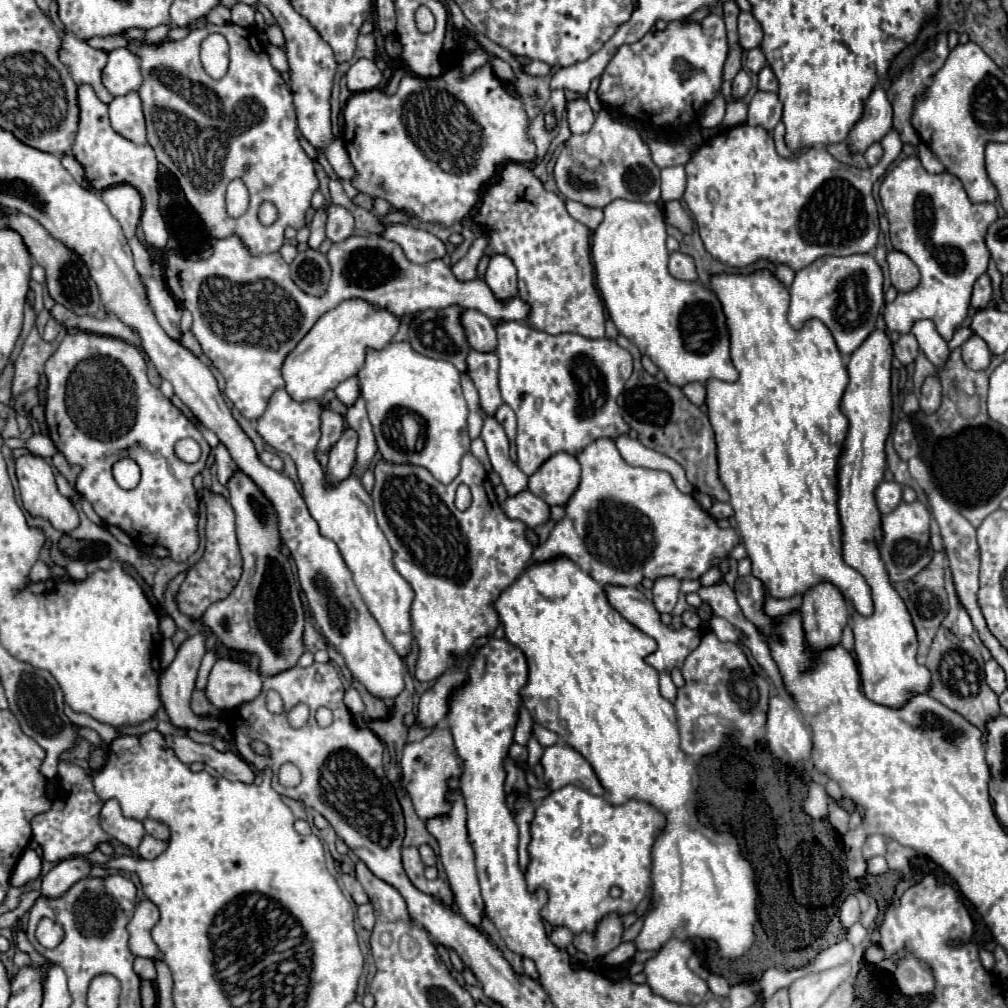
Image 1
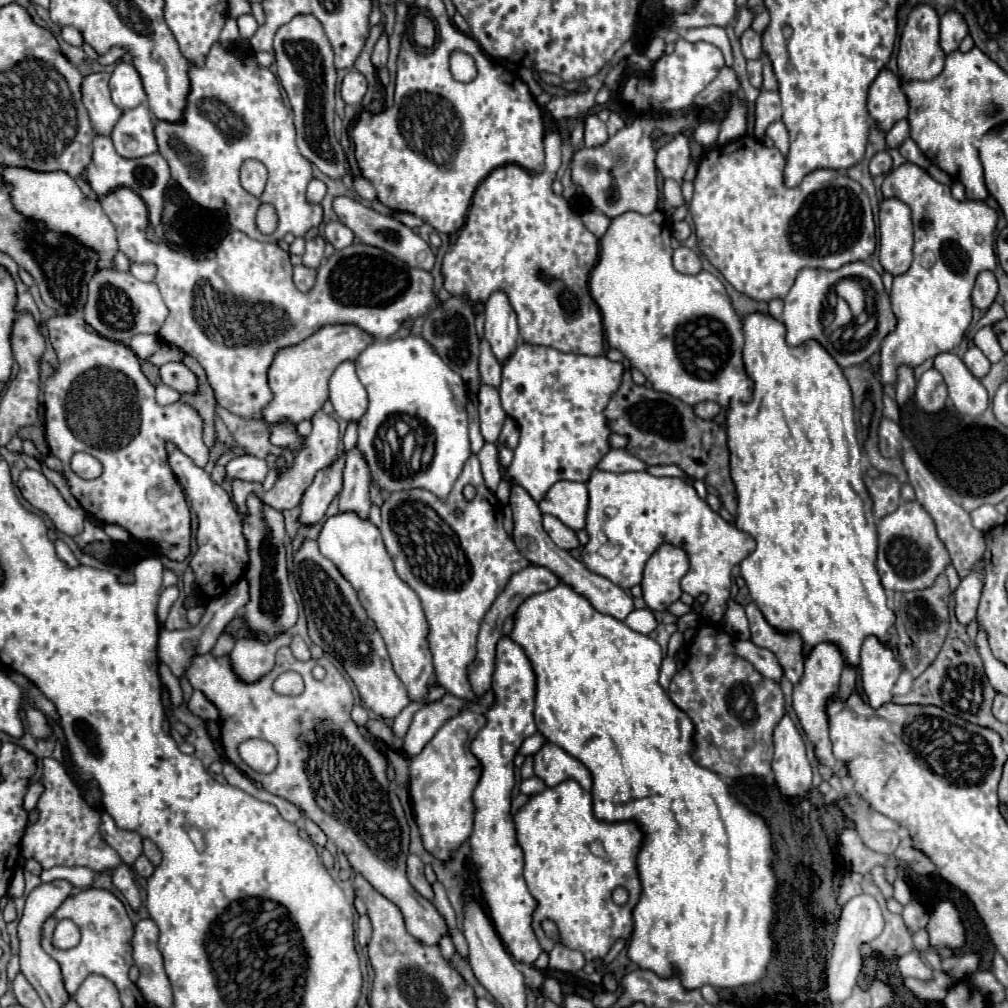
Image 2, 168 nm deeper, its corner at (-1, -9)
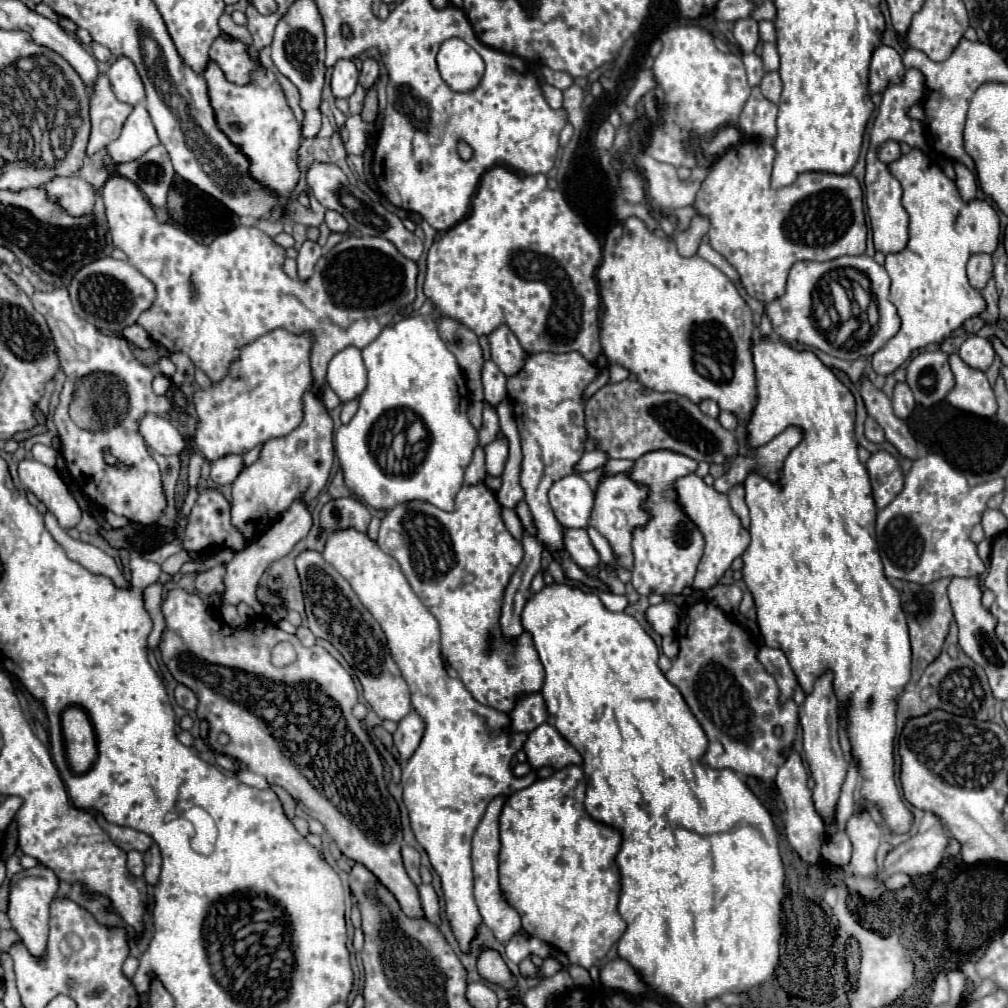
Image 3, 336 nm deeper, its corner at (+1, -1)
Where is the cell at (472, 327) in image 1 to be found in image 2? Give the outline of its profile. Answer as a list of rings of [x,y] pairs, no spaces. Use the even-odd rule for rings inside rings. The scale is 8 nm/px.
[[[480,339],[480,377],[482,377],[482,383],[498,387],[500,385],[500,371],[502,371],[502,365],[496,361],[488,341]]]

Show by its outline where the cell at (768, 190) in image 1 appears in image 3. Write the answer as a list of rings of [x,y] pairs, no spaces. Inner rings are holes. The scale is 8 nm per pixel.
[[[746,141],[728,149],[712,165],[694,201],[696,213],[710,219],[710,245],[736,267],[746,293],[764,303],[786,293],[788,271],[796,261],[832,261],[842,255],[862,255],[866,249],[866,219],[858,179],[852,175],[802,173],[792,185],[772,189],[770,171],[774,155],[774,147],[760,141]]]

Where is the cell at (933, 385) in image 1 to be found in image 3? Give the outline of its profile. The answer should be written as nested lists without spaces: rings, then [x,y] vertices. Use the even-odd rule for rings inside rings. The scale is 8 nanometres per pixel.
[[[922,351],[906,367],[906,383],[916,403],[930,407],[940,403],[954,387],[954,375],[948,365],[948,353]]]

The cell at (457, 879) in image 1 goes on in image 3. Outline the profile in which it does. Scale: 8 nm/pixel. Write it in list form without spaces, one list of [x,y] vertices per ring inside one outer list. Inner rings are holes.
[[[490,949],[482,951],[482,955],[478,959],[478,971],[484,979],[488,979],[492,983],[500,983],[502,987],[512,987],[516,983],[514,975],[510,973],[510,969],[502,961],[502,957]]]

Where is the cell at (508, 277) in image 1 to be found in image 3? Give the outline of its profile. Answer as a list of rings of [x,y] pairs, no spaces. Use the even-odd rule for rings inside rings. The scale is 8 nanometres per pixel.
[[[502,325],[494,333],[490,333],[488,339],[492,349],[492,361],[498,365],[498,369],[502,369],[506,377],[514,377],[514,373],[520,373],[522,361],[526,359],[526,351],[512,335],[512,331]]]

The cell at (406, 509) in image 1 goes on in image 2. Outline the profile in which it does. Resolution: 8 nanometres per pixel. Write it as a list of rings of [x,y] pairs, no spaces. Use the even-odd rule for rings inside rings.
[[[476,455],[466,461],[446,501],[428,493],[428,489],[408,489],[390,493],[380,511],[380,531],[394,559],[396,573],[420,597],[428,619],[428,645],[434,659],[436,683],[448,693],[486,709],[492,703],[492,693],[488,691],[476,701],[466,679],[466,667],[474,661],[476,637],[486,611],[510,577],[528,567],[530,561],[518,553],[514,541],[504,531],[502,505],[496,495],[486,489]],[[464,485],[476,487],[474,501],[462,497]],[[456,509],[462,511],[460,517],[456,517]]]

